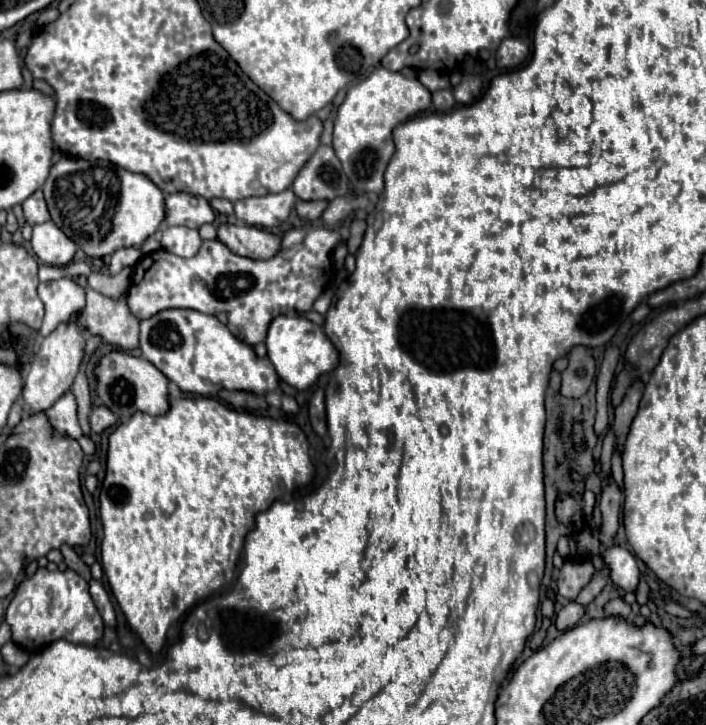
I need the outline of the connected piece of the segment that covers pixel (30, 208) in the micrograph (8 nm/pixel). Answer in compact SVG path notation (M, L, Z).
M36 190L32 196L28 196L22 202L22 208L24 208L24 218L30 226L36 226L36 224L50 220L50 214L46 210L46 202L42 198L42 190Z

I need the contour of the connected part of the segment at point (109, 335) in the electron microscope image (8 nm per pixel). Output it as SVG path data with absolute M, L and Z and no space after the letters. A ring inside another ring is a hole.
M86 288L84 320L88 332L100 334L108 344L122 350L134 350L138 346L138 320L128 308L128 290L120 298L110 298Z

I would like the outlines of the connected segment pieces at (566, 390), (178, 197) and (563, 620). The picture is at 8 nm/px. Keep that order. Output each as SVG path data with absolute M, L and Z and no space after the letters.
M576 346L568 354L568 366L562 372L562 396L582 396L594 380L594 358L588 348Z
M186 192L178 194L166 194L164 196L164 222L168 226L188 226L188 228L200 228L202 224L208 224L214 220L214 210L210 208L206 198L192 196Z
M568 602L568 604L558 612L558 616L556 616L556 626L558 626L560 630L568 630L568 628L576 626L576 624L580 622L584 610L586 610L586 608L584 608L582 604L578 604L578 602Z

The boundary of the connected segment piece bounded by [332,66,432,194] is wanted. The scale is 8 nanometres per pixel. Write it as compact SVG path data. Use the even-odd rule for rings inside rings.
M376 68L368 78L348 88L344 102L334 118L332 148L342 162L342 168L358 192L382 192L384 170L394 154L392 130L406 118L430 108L430 92L414 78L406 78L400 72Z

